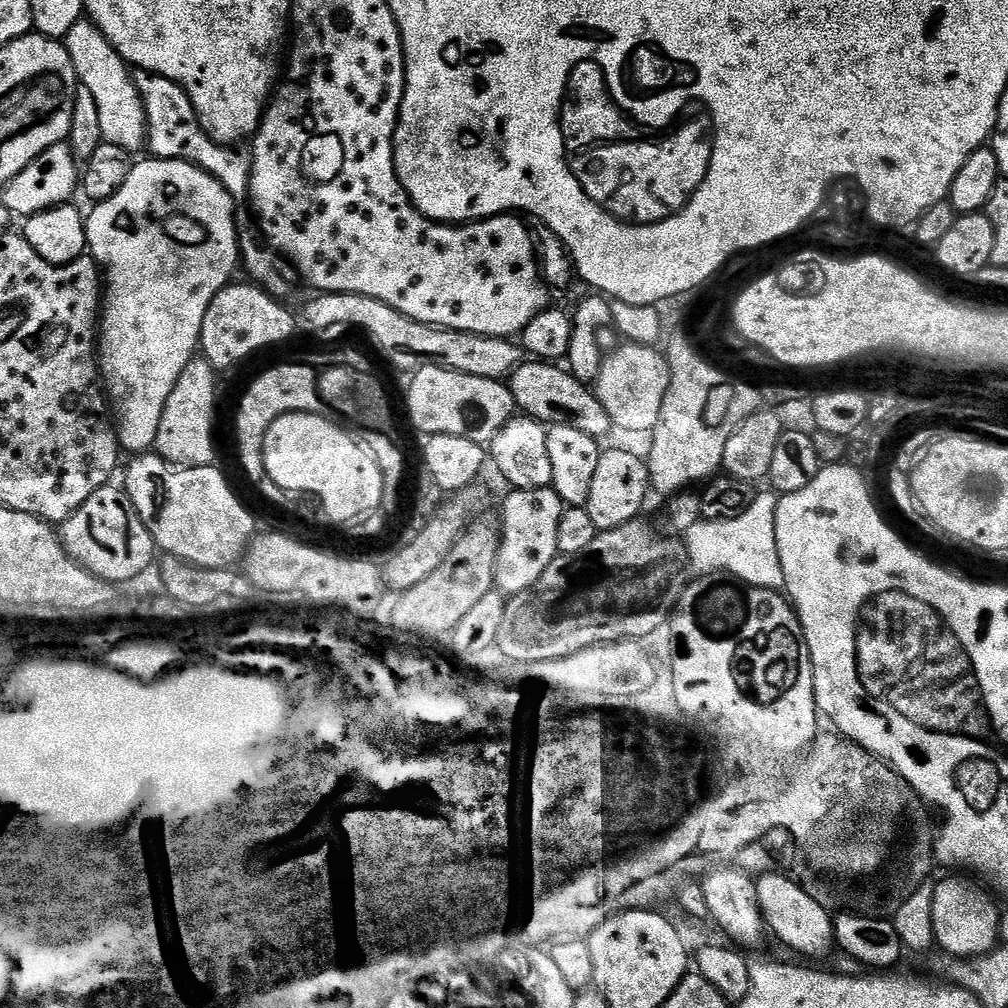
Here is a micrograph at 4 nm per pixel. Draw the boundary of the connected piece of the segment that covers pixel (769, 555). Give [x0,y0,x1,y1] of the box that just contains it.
[682,490,783,589]

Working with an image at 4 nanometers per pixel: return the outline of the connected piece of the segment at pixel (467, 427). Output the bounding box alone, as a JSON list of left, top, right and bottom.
[408,368,517,445]

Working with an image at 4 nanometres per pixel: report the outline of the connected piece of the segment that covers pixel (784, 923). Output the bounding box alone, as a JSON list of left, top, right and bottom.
[756,874,834,955]

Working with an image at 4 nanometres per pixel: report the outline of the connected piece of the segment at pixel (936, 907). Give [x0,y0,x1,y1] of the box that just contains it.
[932,878,1000,958]

